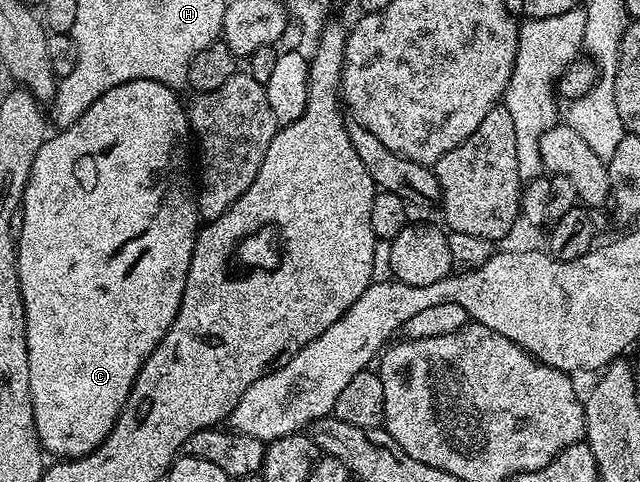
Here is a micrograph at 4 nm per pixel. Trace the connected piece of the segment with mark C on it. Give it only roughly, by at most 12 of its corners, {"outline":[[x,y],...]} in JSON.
{"outline":[[177,89],[44,141],[16,269],[45,453],[118,422],[196,245]]}

